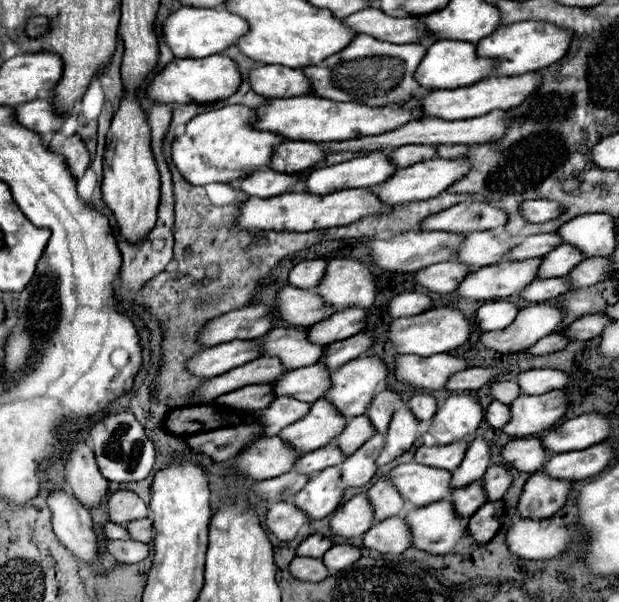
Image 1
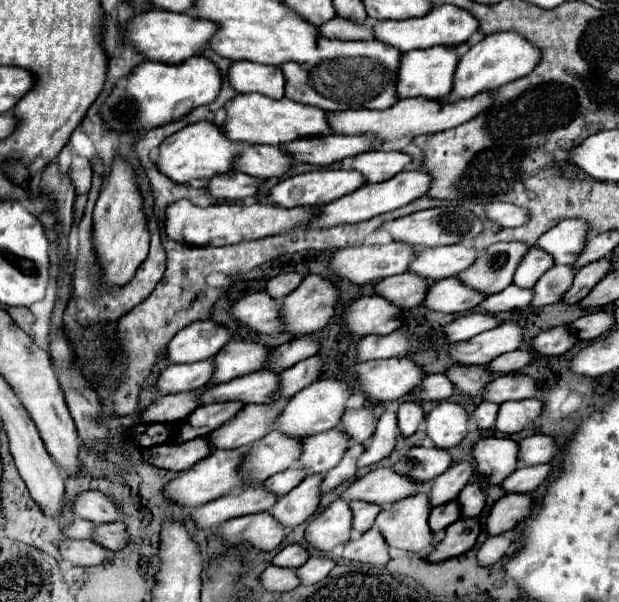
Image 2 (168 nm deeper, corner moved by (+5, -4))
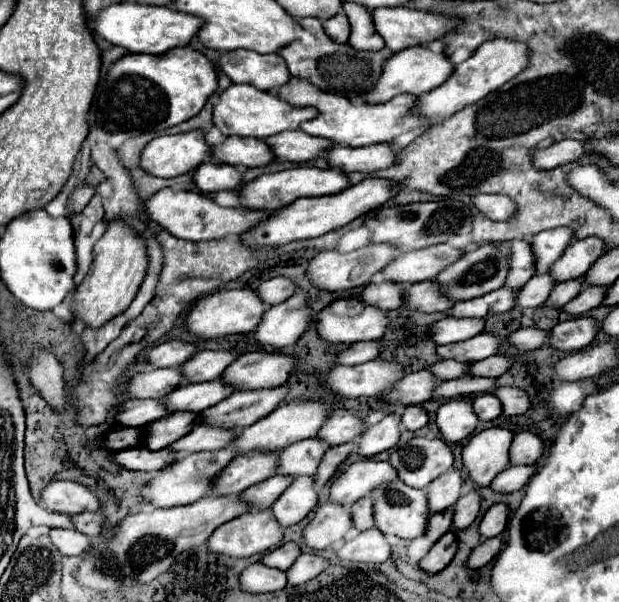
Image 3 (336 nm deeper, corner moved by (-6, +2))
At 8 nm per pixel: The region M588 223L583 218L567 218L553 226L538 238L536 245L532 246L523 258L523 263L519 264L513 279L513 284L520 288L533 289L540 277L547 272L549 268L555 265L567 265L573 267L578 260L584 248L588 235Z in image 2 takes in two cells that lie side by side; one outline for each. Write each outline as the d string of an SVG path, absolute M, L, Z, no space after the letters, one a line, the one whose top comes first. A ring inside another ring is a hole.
M567 218L538 238L536 245L554 258L555 265L573 267L584 248L588 223L583 218Z
M534 245L524 256L523 263L520 263L519 268L516 269L513 284L520 288L533 289L540 277L554 266L554 258L551 254L543 252L542 248Z

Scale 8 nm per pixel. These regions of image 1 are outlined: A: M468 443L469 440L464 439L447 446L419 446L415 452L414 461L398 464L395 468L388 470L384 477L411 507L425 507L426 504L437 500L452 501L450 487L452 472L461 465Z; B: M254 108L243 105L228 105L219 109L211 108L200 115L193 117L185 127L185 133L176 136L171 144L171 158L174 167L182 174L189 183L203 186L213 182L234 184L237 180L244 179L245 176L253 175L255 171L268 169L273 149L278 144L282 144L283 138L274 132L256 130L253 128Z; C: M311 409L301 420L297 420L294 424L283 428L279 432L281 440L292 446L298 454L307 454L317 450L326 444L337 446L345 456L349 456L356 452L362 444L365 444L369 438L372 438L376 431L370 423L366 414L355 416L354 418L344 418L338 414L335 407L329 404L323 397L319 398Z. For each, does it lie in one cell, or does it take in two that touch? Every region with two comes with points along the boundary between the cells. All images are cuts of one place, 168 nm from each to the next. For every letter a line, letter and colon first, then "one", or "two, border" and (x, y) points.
A: two, border (413, 461), (447, 469), (451, 473)
B: one
C: two, border (348, 419), (344, 427), (329, 442)

